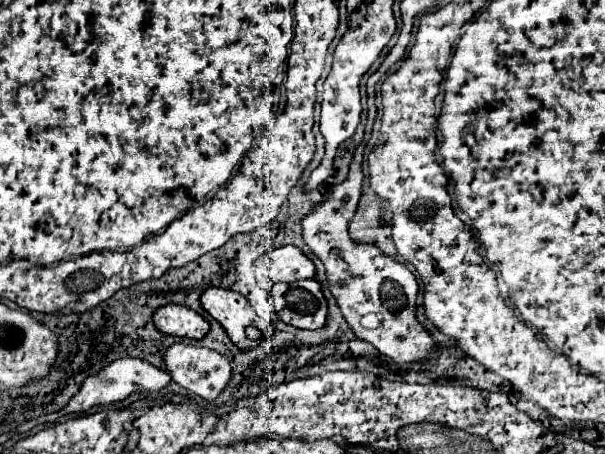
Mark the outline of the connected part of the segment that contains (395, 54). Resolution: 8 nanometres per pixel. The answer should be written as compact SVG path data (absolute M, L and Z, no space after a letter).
M402 30L402 32L400 32L400 38L398 38L398 42L396 42L396 46L388 52L388 56L384 58L384 62L380 64L380 68L368 78L368 84L376 84L376 82L390 70L390 66L394 66L394 64L404 56L406 46L408 46L408 40L410 40L410 32L408 32L408 30Z

